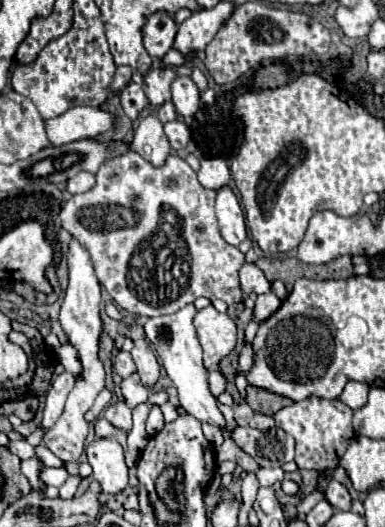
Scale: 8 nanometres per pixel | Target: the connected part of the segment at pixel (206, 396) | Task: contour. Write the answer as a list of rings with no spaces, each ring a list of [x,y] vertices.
[[[187,305],[179,309],[173,315],[163,315],[163,317],[151,317],[145,323],[145,337],[149,343],[155,345],[155,351],[169,375],[169,379],[175,383],[179,391],[179,403],[185,407],[189,415],[199,419],[201,423],[213,423],[223,427],[225,419],[221,411],[217,409],[217,399],[211,395],[209,385],[207,385],[207,369],[203,367],[201,359],[201,345],[193,327],[193,317],[197,309],[193,305]]]

